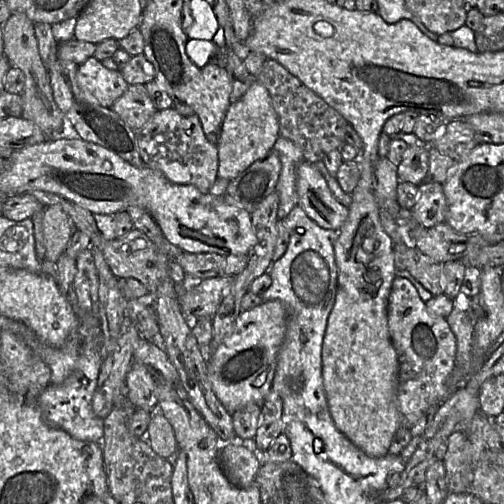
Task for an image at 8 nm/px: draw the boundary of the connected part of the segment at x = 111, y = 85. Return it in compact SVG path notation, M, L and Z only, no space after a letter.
M94 56L79 65L77 82L87 99L107 108L129 87L119 69L106 68Z

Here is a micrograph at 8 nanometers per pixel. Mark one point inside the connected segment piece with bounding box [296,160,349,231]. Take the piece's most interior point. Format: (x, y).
(314, 196)

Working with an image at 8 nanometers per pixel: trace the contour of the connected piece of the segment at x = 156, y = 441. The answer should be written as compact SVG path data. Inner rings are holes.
M160 411L152 414L144 439L156 454L167 460L172 460L178 450L173 427Z

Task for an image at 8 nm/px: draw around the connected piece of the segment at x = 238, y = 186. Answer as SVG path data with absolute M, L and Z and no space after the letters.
M272 150L230 180L223 198L226 203L251 214L269 194L276 191L280 172L280 158Z

